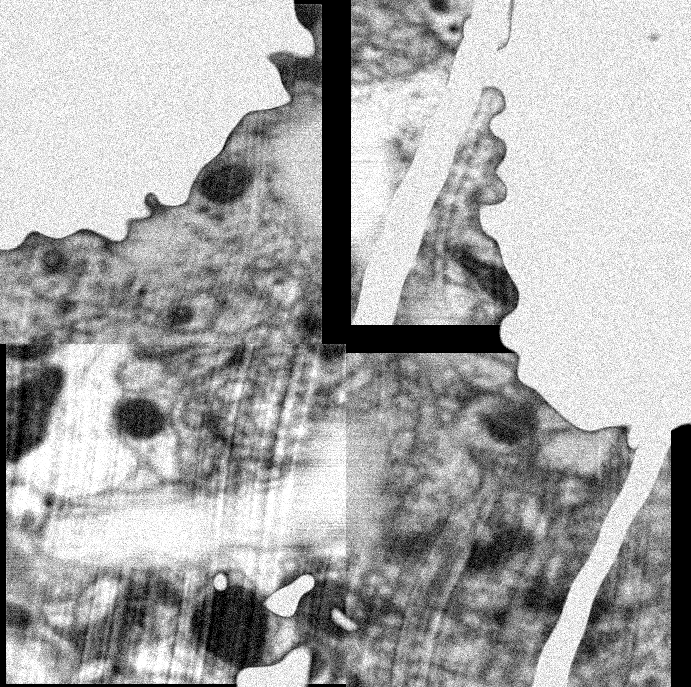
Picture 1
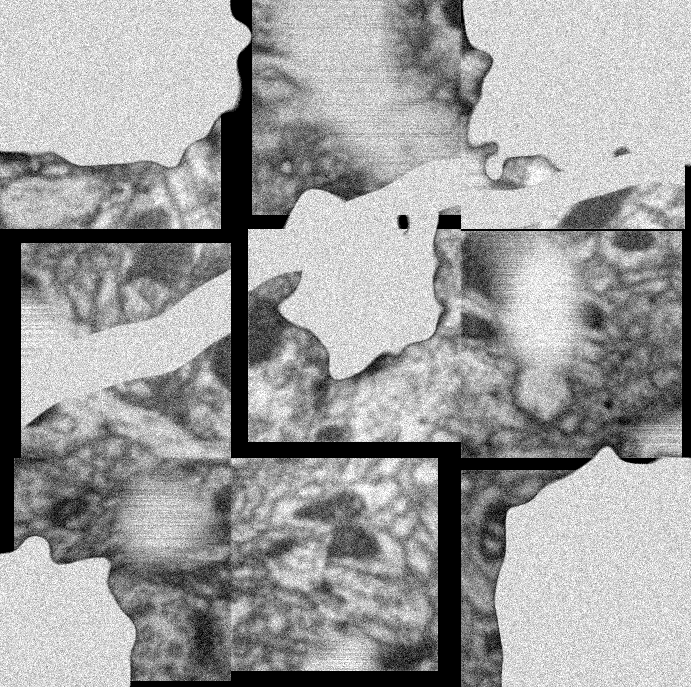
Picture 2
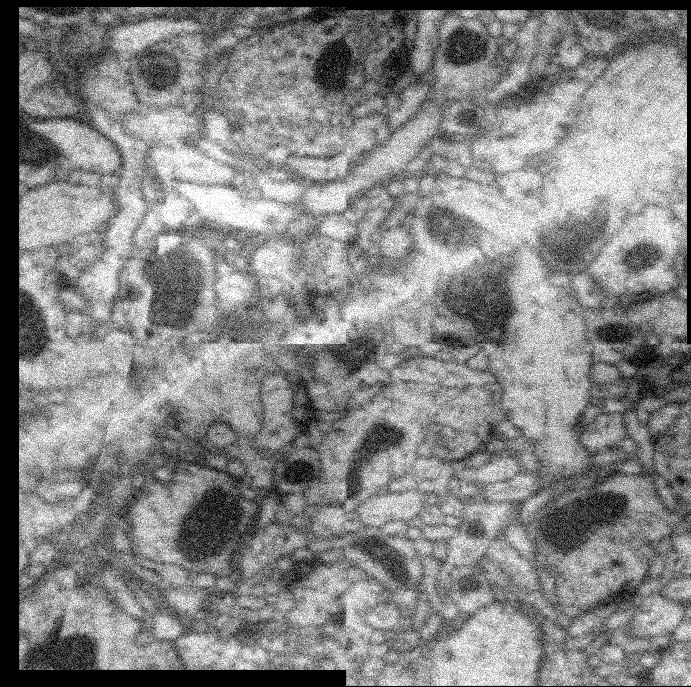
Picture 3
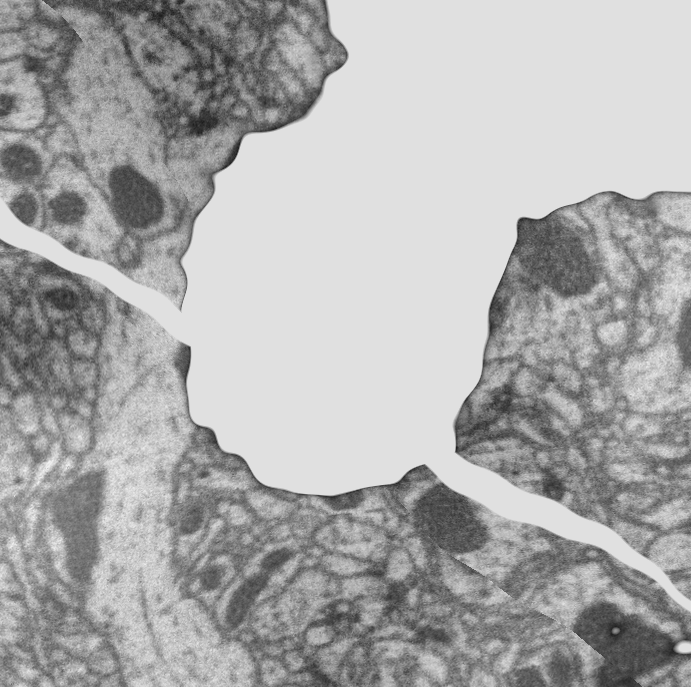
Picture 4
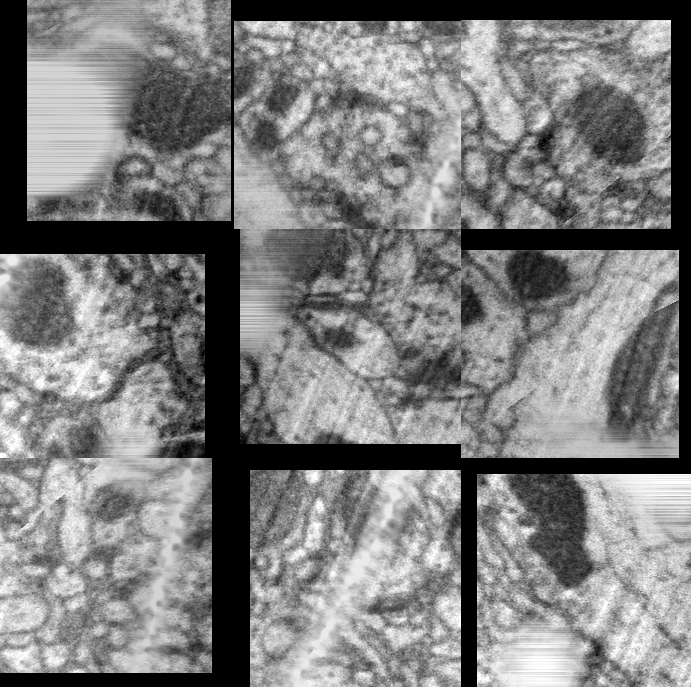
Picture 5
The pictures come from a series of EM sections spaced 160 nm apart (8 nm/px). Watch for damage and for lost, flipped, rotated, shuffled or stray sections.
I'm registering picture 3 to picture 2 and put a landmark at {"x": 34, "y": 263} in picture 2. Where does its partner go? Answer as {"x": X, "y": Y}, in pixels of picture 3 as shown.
{"x": 32, "y": 279}

